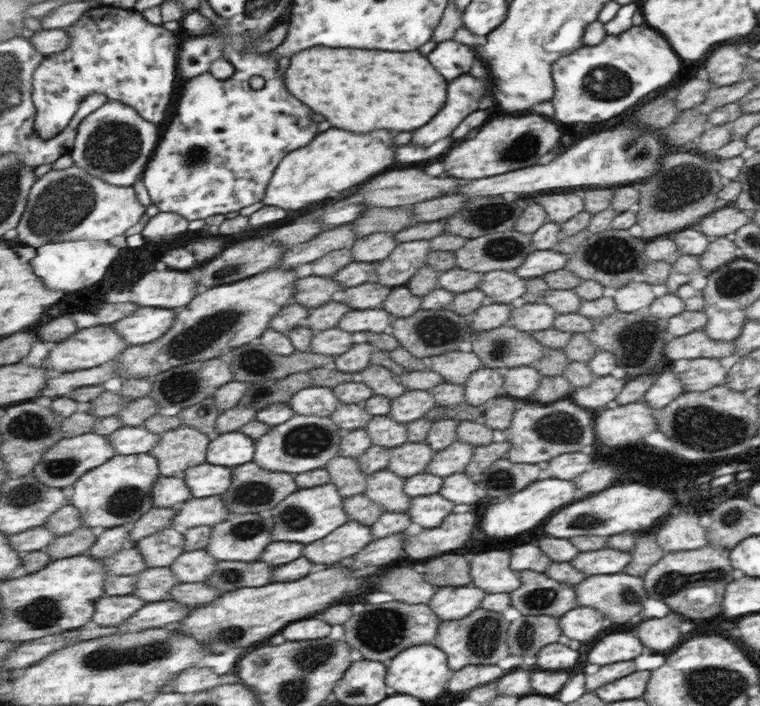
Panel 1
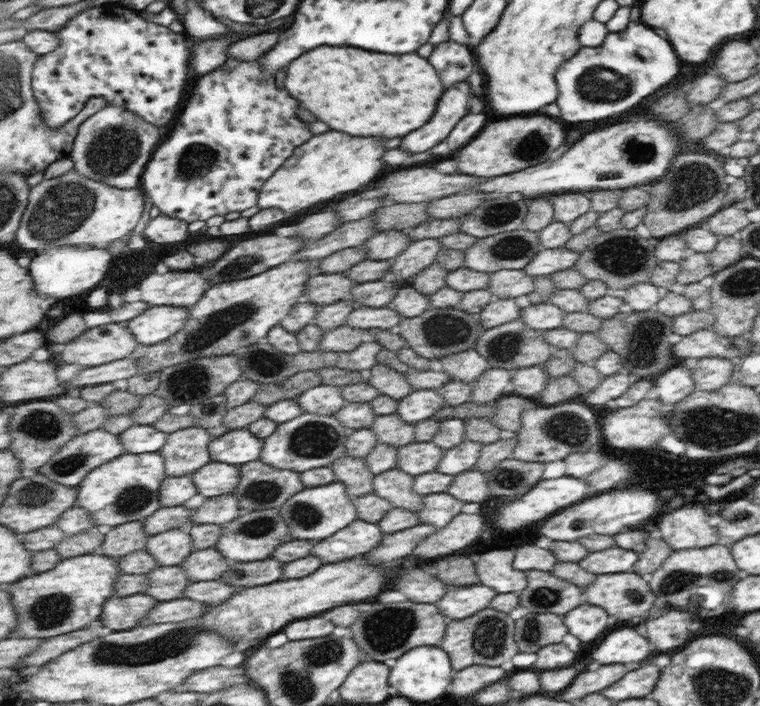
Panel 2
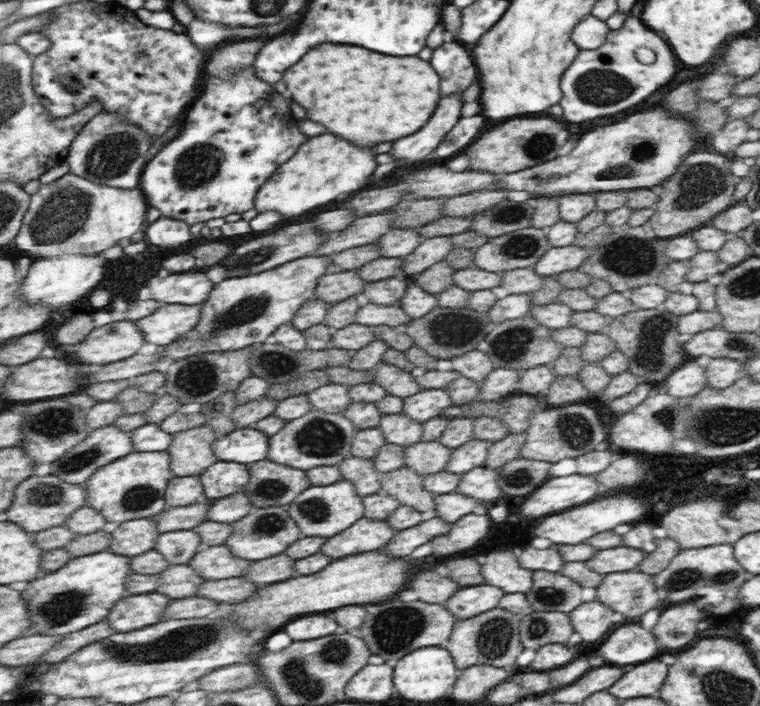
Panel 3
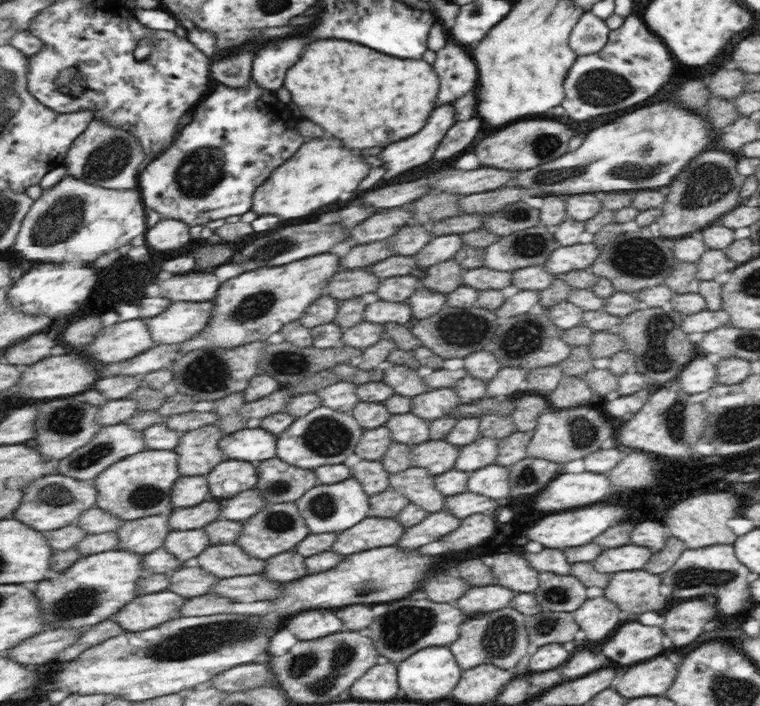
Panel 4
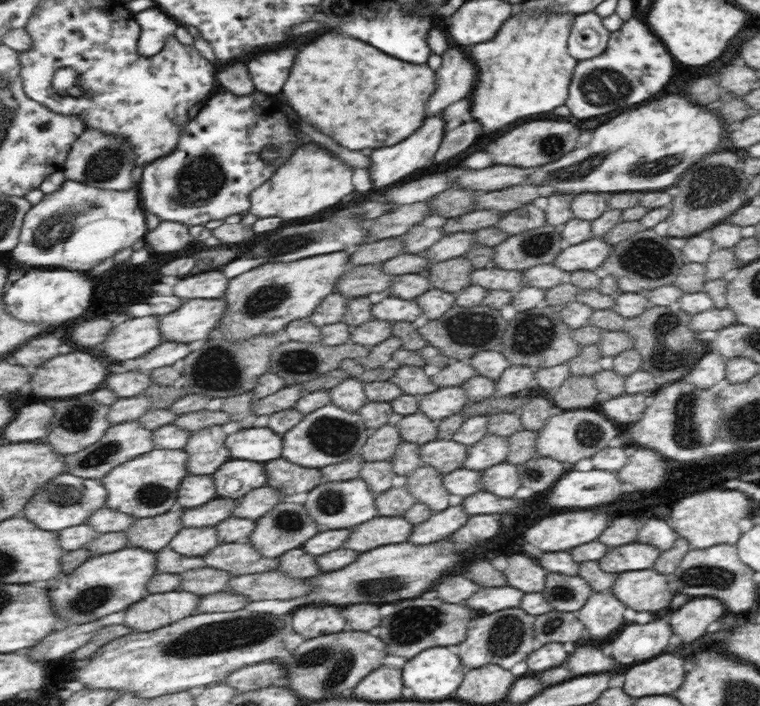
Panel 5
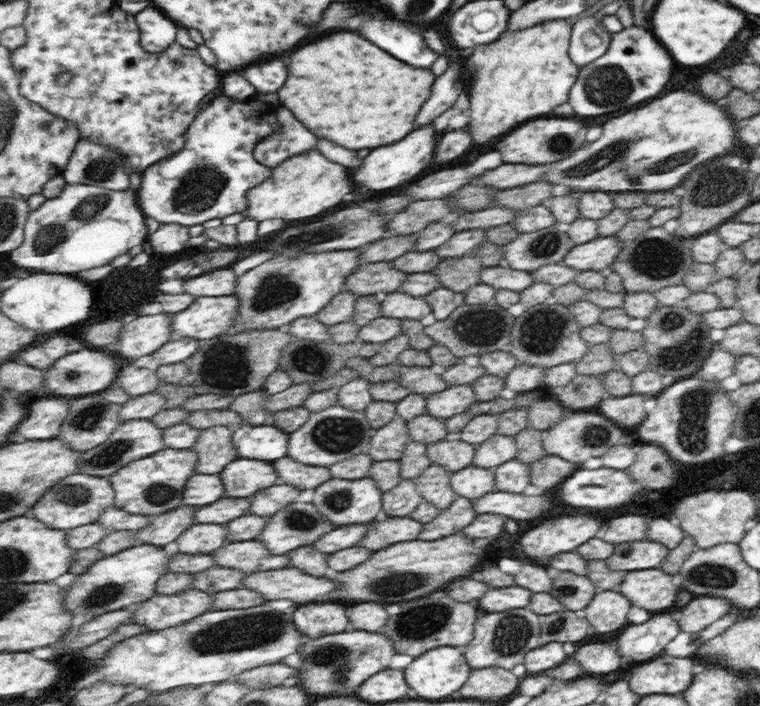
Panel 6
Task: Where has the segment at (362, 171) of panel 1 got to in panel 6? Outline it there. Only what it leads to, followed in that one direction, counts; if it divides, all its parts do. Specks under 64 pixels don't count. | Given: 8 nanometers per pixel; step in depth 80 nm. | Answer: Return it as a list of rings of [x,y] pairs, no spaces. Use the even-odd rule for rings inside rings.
[[[311,150],[285,160],[283,164],[274,168],[274,174],[275,176],[270,176],[263,184],[248,192],[250,204],[245,211],[247,218],[257,222],[271,218],[283,218],[283,220],[313,218],[339,206],[345,200],[345,194],[353,192],[355,188],[351,182],[351,172],[345,166],[325,158],[319,150]]]

